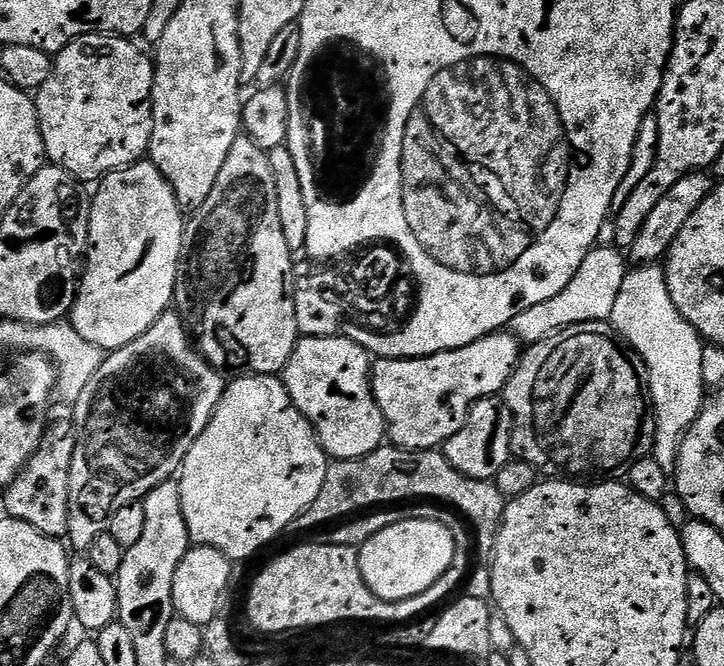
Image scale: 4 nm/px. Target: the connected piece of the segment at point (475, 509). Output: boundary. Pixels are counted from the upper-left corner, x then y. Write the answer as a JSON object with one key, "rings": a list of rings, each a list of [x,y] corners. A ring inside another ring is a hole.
{"rings":[[[382,446],[362,458],[332,460],[326,470],[326,482],[322,482],[322,490],[318,490],[318,498],[314,498],[312,505],[301,516],[294,518],[291,531],[308,532],[319,524],[332,526],[365,510],[396,506],[401,502],[439,502],[441,505],[451,506],[471,525],[474,529],[475,551],[480,551],[484,561],[477,568],[475,565],[466,584],[466,595],[488,600],[492,594],[491,558],[496,551],[496,535],[500,533],[500,524],[504,520],[506,501],[495,482],[475,480],[454,470],[443,451],[407,452],[405,448]]]}

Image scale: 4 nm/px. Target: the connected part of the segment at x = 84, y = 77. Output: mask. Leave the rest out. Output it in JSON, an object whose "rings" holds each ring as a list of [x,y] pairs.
{"rings":[[[89,34],[79,36],[78,39],[70,41],[60,52],[55,53],[52,73],[50,78],[35,93],[36,113],[40,119],[40,129],[44,139],[44,155],[55,167],[66,170],[71,176],[79,178],[81,181],[95,181],[110,172],[117,172],[120,168],[127,168],[130,164],[143,161],[145,159],[150,138],[152,137],[152,83],[154,82],[154,60],[136,45],[127,36],[117,36],[115,34]]]}

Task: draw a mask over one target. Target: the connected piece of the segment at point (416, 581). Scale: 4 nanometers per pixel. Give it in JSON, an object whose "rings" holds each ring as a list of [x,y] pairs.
{"rings":[[[429,520],[387,524],[358,548],[360,573],[370,590],[383,600],[409,600],[434,586],[454,562],[454,538],[446,526]]]}

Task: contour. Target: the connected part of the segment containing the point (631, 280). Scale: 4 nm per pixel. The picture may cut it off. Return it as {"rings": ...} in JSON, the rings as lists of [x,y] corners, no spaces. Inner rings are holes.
{"rings":[[[659,263],[633,267],[618,290],[610,321],[618,335],[646,362],[650,382],[650,407],[656,415],[656,437],[650,455],[662,470],[671,473],[680,443],[704,408],[706,385],[702,378],[702,350],[706,346],[696,327],[674,306],[668,289],[668,273]]]}

